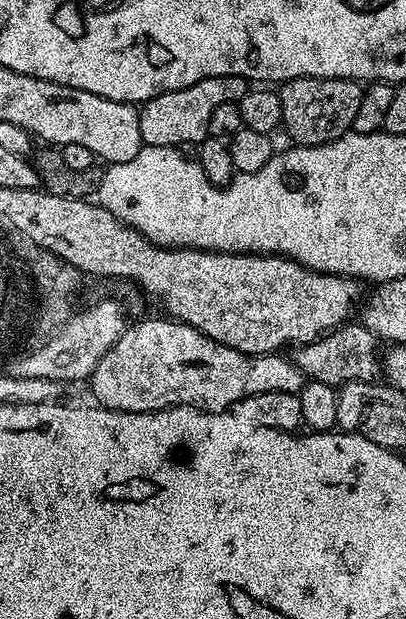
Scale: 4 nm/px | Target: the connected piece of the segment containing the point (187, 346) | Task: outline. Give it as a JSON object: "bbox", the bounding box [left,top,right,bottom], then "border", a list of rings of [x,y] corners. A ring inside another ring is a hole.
{"bbox":[91,316,307,414],"border":[[[168,316],[145,318],[130,325],[119,340],[99,360],[91,375],[93,394],[107,410],[122,410],[132,414],[148,414],[151,410],[167,410],[170,406],[192,406],[202,412],[225,412],[239,400],[259,392],[298,393],[307,379],[292,357],[280,358],[280,353],[244,354],[211,340],[193,326],[187,326]]]}

